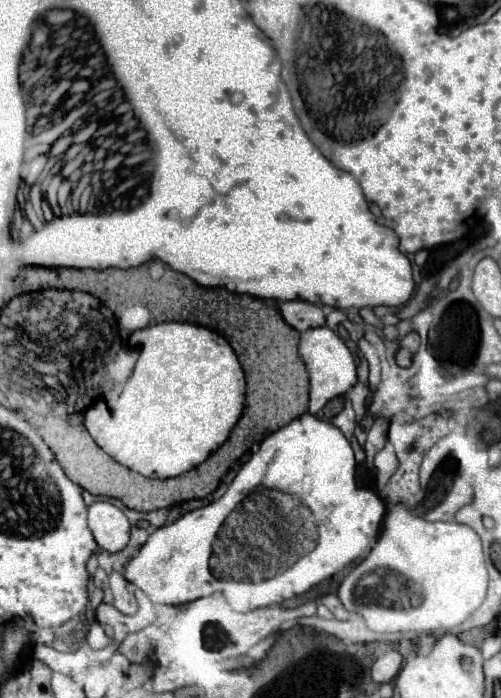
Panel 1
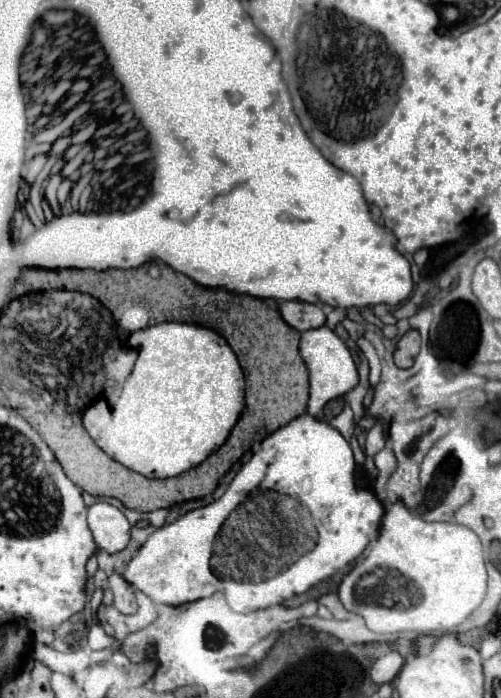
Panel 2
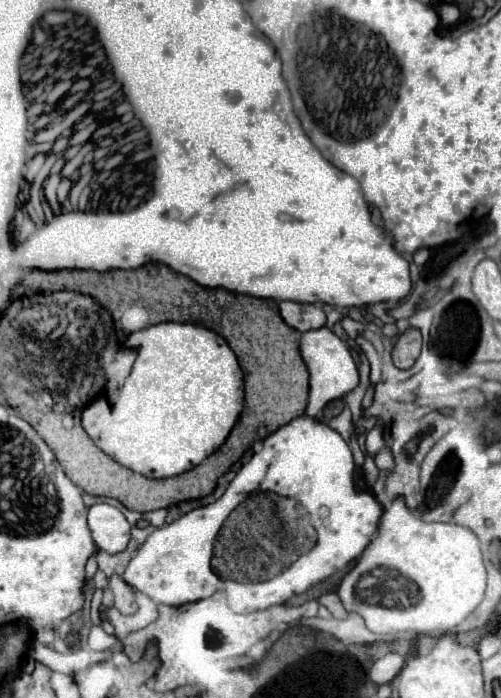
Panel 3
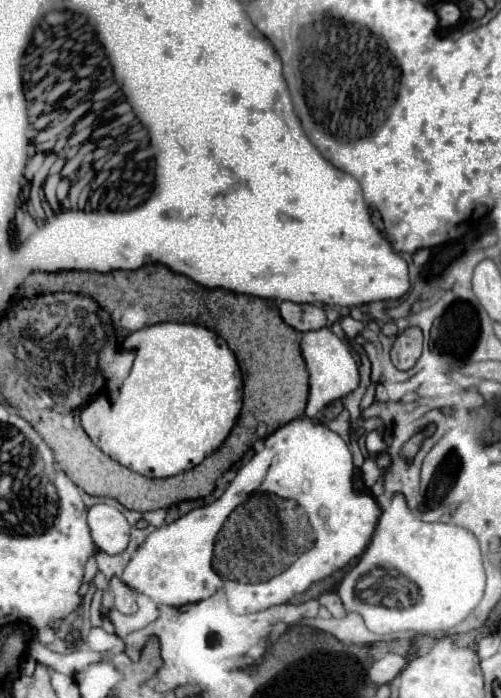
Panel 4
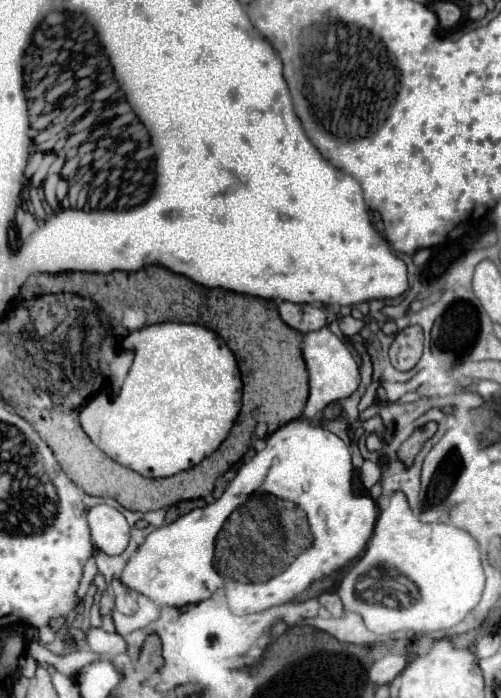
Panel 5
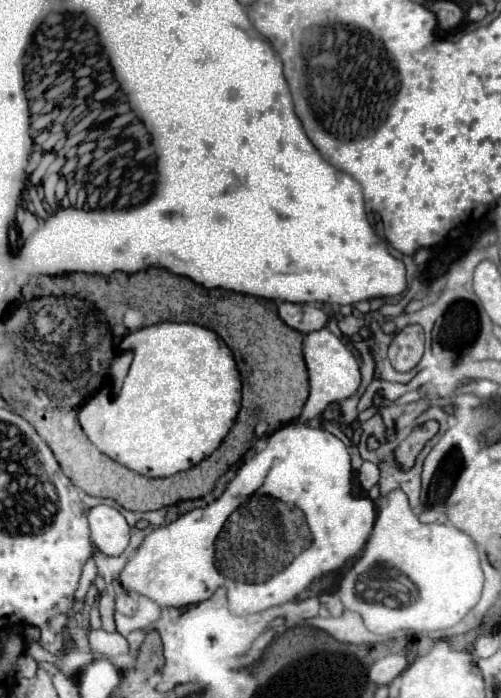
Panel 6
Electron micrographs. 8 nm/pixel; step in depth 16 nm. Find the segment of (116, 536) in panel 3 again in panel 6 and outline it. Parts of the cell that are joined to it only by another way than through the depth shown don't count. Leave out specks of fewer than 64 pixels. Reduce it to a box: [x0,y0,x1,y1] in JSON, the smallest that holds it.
[88,504,130,556]

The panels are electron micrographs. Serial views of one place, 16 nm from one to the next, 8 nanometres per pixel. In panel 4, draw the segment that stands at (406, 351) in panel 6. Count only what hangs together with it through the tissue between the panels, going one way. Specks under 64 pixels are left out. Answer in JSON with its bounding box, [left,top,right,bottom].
[392,328,422,370]

